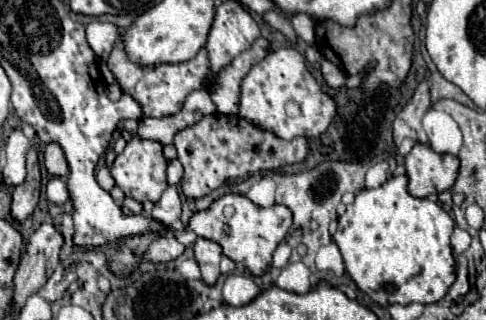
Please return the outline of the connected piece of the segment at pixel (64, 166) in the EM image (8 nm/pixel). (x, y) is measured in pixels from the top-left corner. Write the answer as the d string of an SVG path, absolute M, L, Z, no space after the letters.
M50 143L46 147L46 151L44 151L44 165L46 165L50 175L60 175L60 177L68 175L68 161L64 157L64 151L56 143Z

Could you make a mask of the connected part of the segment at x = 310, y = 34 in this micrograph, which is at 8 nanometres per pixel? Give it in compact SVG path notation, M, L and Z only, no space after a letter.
M298 13L298 15L290 17L290 21L292 21L292 27L298 33L298 37L302 41L306 41L308 45L314 45L314 21L304 13Z

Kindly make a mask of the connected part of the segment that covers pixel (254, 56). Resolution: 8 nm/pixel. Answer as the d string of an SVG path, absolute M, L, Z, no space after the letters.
M260 37L249 50L238 55L228 67L220 71L214 79L210 97L222 115L238 115L238 101L240 101L240 83L250 67L261 61L269 52L269 42Z

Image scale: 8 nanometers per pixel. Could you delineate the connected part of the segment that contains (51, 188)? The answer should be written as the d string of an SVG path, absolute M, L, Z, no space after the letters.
M54 177L48 181L46 195L48 195L48 201L54 205L66 205L70 201L70 191L66 189L66 181L62 181L60 177Z

